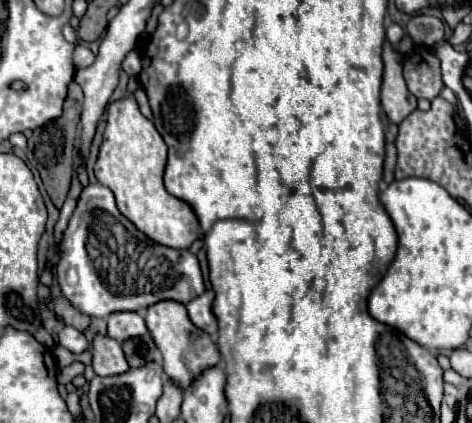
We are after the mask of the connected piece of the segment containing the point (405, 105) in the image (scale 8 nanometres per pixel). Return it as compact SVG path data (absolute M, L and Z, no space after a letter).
M389 43L383 47L383 87L381 87L381 107L389 121L399 125L409 113L417 109L417 97L413 97L405 85L401 71L401 55L391 49Z

